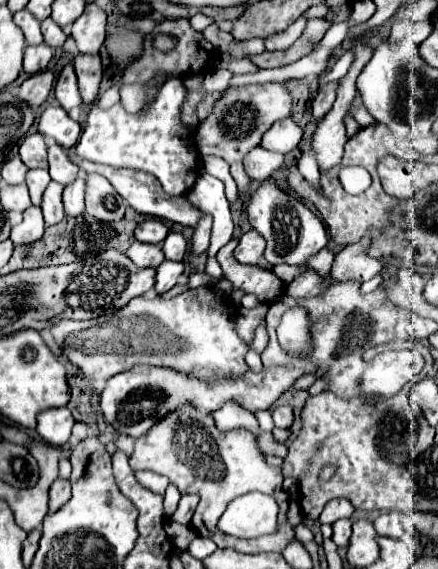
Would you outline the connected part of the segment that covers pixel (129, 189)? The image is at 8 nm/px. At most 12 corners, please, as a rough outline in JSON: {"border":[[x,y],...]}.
{"border":[[86,159],[138,213],[194,227],[202,213],[170,197],[154,175]]}

